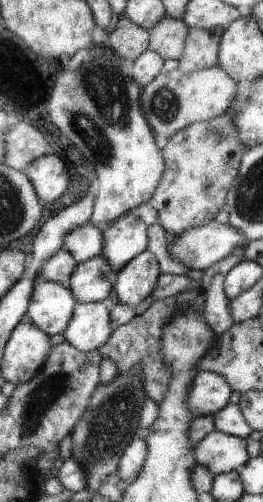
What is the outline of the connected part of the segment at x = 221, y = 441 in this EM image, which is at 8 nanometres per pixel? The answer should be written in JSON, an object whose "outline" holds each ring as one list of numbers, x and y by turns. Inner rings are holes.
{"outline":[[214,430,195,445,197,464,206,466,214,475,239,470,247,461,247,442]]}

